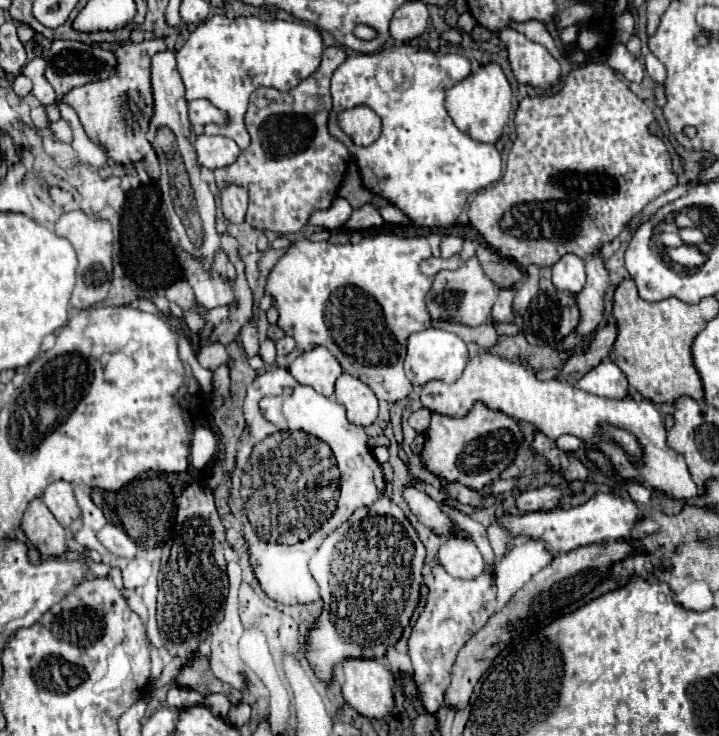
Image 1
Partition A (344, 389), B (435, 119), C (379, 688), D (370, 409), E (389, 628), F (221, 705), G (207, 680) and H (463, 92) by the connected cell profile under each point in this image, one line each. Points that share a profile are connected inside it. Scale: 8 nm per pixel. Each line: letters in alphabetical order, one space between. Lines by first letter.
A D
B
C
E
F
G
H

